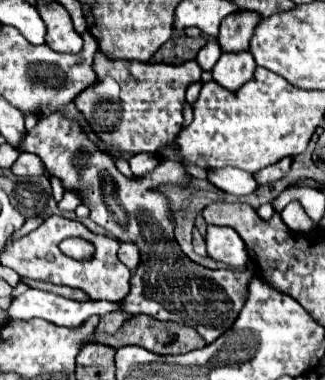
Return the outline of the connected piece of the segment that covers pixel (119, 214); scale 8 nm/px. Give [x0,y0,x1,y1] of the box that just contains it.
[21,113,253,343]

